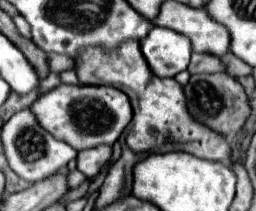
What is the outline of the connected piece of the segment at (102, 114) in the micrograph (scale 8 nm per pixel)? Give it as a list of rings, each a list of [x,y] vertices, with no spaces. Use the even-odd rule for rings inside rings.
[[[60,84],[38,96],[30,104],[30,110],[46,132],[50,132],[56,140],[70,144],[78,152],[94,148],[96,144],[114,144],[132,120],[130,100],[124,96],[124,92],[112,86]]]

